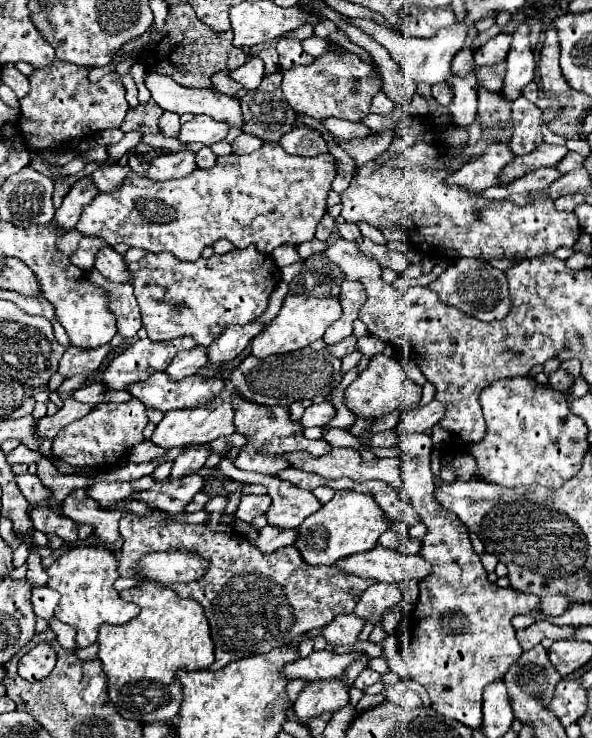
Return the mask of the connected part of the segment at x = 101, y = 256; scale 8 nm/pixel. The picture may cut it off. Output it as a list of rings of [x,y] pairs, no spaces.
[[[103,246],[95,256],[95,268],[111,282],[129,282],[131,276],[127,272],[127,264],[121,254],[117,254],[111,246]]]

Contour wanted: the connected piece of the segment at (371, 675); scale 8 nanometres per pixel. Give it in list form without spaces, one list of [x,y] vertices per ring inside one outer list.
[[[365,668],[365,672],[361,672],[361,674],[357,676],[357,680],[353,682],[353,688],[363,690],[365,686],[375,684],[375,682],[379,682],[379,680],[381,680],[381,674],[379,674],[379,672],[373,672],[371,668]]]

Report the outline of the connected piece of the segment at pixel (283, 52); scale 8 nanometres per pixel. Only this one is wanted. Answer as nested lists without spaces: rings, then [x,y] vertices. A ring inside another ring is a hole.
[[[281,38],[277,42],[277,52],[279,52],[279,68],[289,70],[299,64],[311,64],[313,56],[305,54],[301,48],[301,42],[297,38]]]

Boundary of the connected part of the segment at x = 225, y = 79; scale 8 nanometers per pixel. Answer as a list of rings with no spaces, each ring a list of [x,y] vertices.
[[[221,72],[221,74],[215,74],[215,78],[213,78],[213,90],[233,96],[237,90],[241,90],[241,86],[235,84],[225,72]]]

